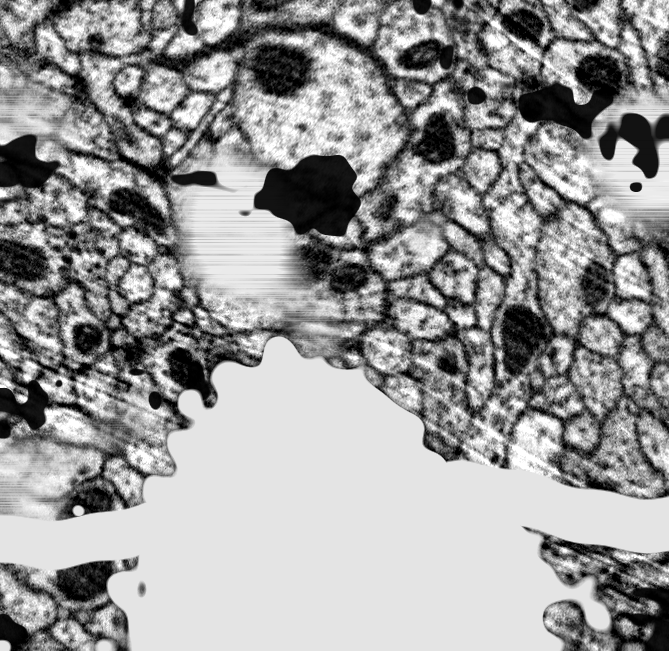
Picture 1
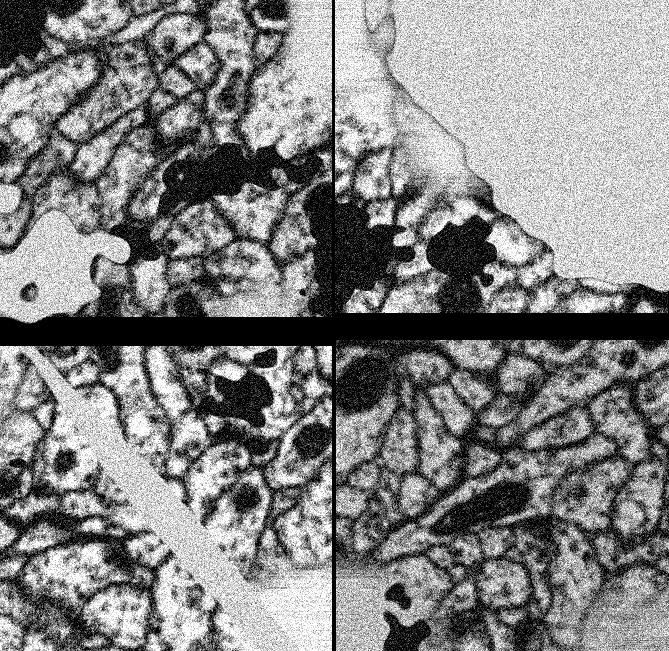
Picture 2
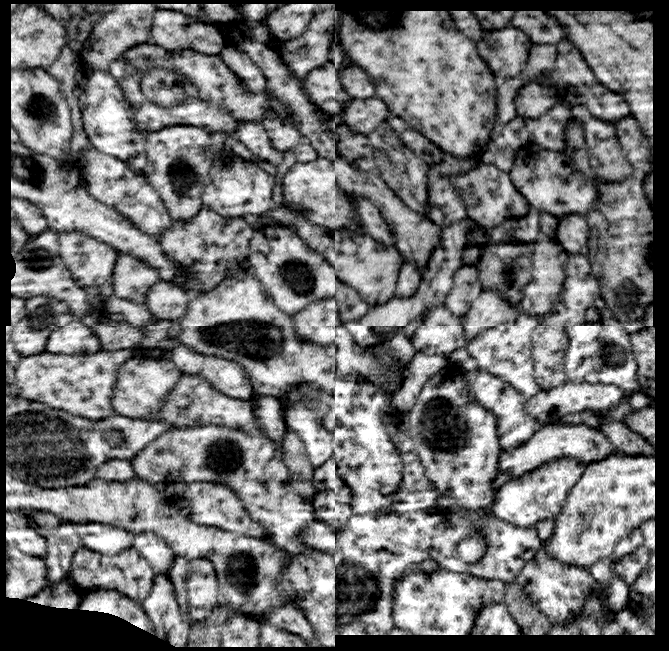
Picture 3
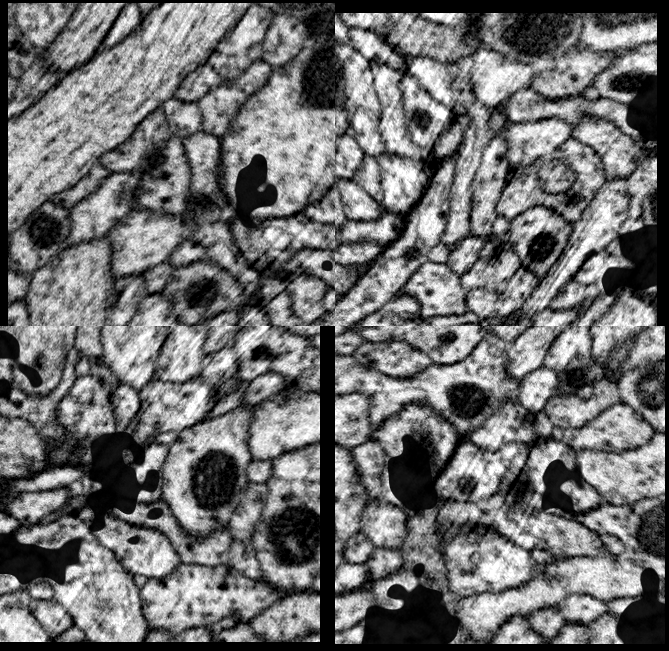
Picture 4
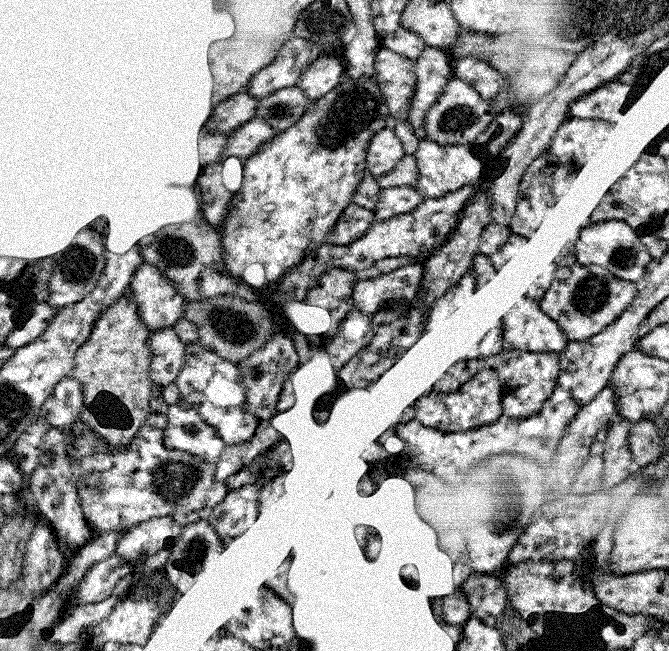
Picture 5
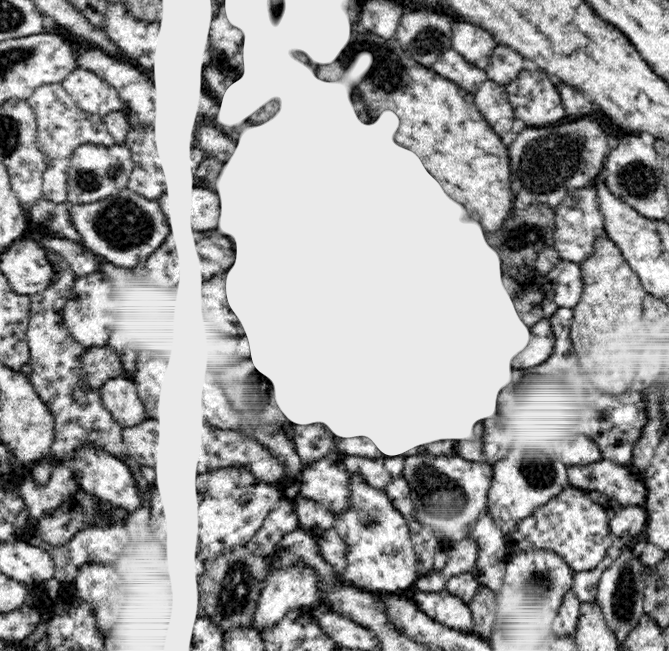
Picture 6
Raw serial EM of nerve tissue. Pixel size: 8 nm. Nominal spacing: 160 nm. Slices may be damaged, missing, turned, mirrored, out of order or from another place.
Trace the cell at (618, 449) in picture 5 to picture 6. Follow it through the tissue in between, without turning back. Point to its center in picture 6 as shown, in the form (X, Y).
(120, 396)

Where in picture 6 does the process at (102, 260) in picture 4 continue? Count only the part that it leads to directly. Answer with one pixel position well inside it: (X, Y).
(608, 333)

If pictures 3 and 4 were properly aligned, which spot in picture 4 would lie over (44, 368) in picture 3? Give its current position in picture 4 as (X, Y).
(645, 463)

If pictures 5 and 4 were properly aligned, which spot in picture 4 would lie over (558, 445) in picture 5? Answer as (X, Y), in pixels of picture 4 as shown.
(480, 390)

